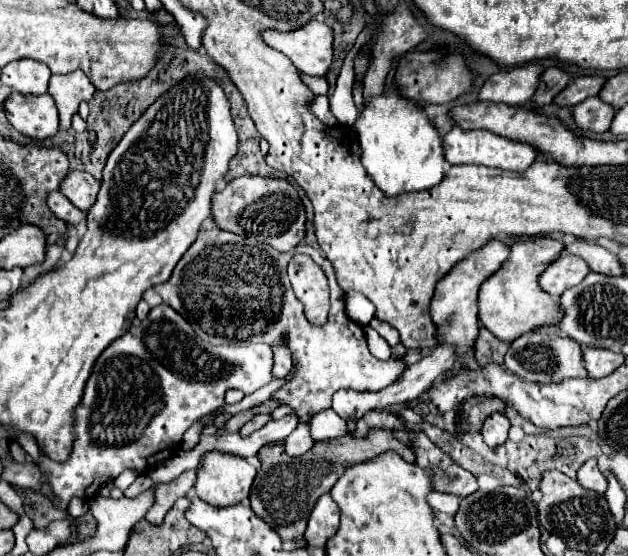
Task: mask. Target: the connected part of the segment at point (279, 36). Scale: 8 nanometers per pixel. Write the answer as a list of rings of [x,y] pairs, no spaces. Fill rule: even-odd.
[[[310,20],[294,32],[266,30],[262,38],[268,46],[286,54],[302,74],[326,76],[332,66],[334,32],[318,20]]]

